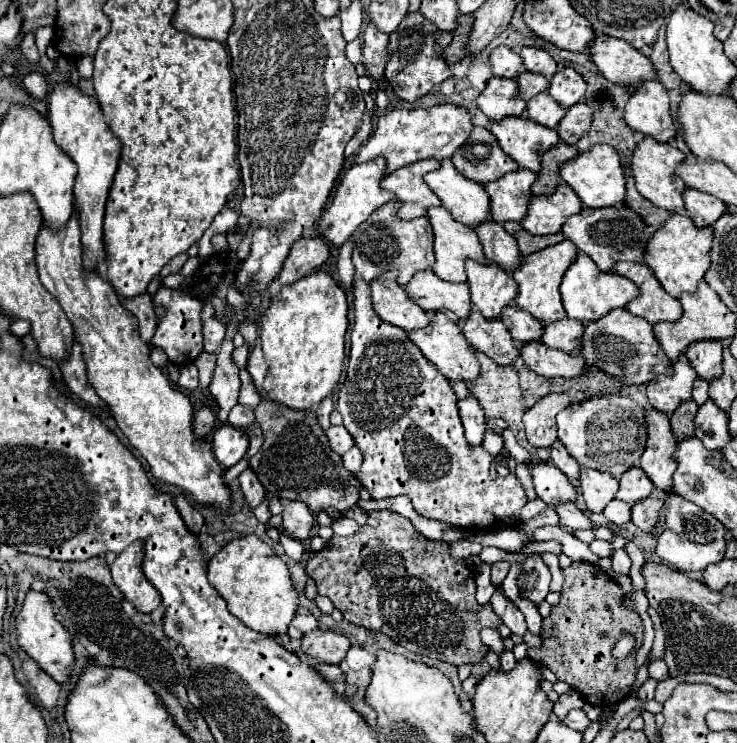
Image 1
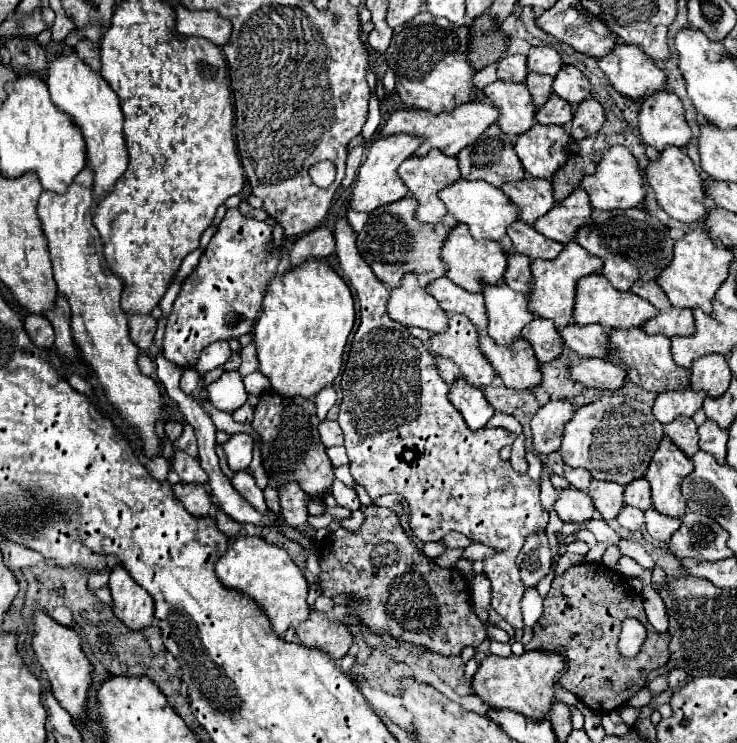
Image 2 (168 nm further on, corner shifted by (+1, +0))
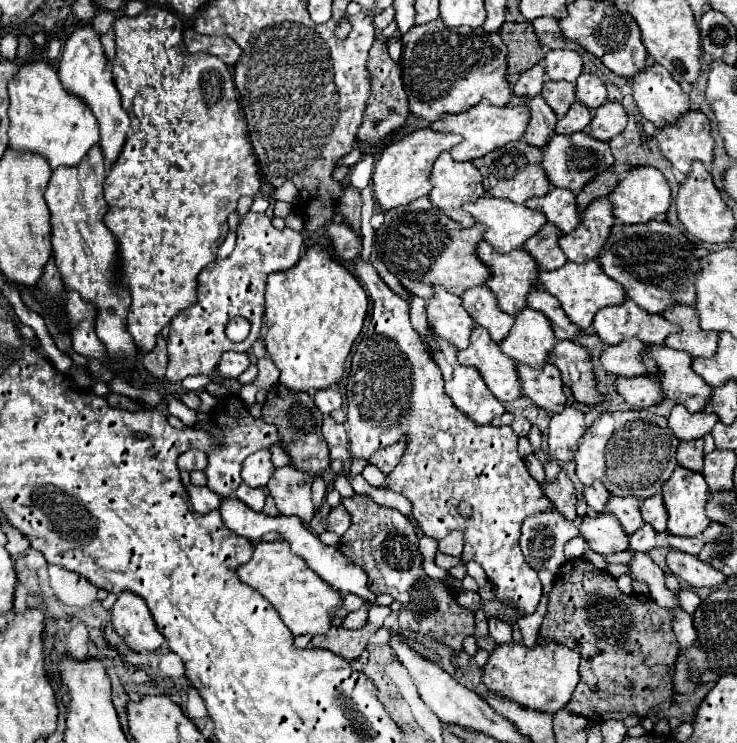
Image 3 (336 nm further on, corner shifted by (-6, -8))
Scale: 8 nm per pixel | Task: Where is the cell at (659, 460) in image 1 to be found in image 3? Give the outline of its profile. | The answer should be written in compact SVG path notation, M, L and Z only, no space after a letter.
M677 466L673 476L663 484L661 494L669 512L669 534L691 538L711 524L711 518L705 514L709 490L699 472Z

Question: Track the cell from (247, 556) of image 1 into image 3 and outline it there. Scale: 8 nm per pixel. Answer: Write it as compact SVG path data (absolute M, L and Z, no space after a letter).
M259 542L255 546L253 558L243 564L239 570L239 578L261 592L279 612L283 624L293 632L293 636L301 634L323 634L333 626L331 610L343 608L343 596L331 588L319 574L315 574L307 562L293 554L289 544L283 542Z

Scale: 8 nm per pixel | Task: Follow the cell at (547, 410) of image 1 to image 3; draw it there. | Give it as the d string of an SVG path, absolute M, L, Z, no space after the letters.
M565 408L555 414L549 424L549 452L557 462L573 460L579 440L587 430L583 412L579 408Z

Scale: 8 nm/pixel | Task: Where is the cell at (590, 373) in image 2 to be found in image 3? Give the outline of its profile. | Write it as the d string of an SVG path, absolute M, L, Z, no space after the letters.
M617 376L617 392L625 398L627 404L635 408L657 406L665 400L661 384L649 376L637 376L637 378Z

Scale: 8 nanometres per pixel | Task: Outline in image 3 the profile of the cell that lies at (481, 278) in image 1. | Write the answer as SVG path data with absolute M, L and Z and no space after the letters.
M525 308L511 328L509 336L499 344L499 348L519 364L531 368L541 368L549 364L549 354L555 348L557 338L549 320L531 308Z

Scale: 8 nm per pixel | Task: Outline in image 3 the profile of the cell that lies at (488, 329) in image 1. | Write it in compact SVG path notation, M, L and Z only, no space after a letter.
M519 364L517 370L523 384L523 394L527 398L531 398L539 408L551 414L563 412L567 404L567 396L563 392L561 372L553 364L547 364L545 368L539 370Z

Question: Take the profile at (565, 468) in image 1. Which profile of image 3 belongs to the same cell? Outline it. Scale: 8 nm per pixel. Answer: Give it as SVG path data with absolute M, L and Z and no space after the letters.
M593 482L591 486L587 486L587 488L585 488L585 500L587 500L587 504L589 504L595 512L603 514L603 512L605 512L605 504L607 504L607 500L609 500L609 492L607 492L607 488L603 486L603 482Z

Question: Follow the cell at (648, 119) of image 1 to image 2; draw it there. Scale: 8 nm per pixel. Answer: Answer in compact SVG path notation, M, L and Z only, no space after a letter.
M668 90L654 92L642 100L638 128L642 140L658 152L662 152L668 144L686 146L692 138L692 132L684 120L680 98Z

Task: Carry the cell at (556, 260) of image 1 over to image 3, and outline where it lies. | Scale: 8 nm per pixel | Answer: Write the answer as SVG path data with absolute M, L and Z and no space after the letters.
M589 260L587 264L567 262L563 268L553 270L553 272L543 270L539 274L539 280L541 280L541 286L547 288L561 302L561 308L565 310L565 314L571 318L571 322L579 324L581 330L591 328L595 312L599 312L601 308L607 308L607 306L623 304L623 298L625 298L623 286L619 282L611 280L603 272L603 268L601 268L601 264L597 260Z

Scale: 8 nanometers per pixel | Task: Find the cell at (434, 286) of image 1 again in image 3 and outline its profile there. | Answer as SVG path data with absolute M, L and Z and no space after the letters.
M475 286L467 290L463 294L463 306L469 316L491 334L497 344L507 338L509 328L515 324L515 318L499 308L495 294L487 286Z

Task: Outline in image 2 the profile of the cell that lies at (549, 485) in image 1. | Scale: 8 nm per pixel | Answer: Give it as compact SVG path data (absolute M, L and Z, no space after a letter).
M572 486L558 490L558 500L554 502L554 510L564 522L584 522L594 514L592 498L586 492L580 492Z

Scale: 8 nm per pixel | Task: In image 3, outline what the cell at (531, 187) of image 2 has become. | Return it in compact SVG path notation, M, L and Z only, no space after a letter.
M553 188L547 196L531 198L525 202L529 208L535 208L547 216L547 220L555 226L559 226L565 234L571 232L581 222L581 212L575 204L575 192Z

